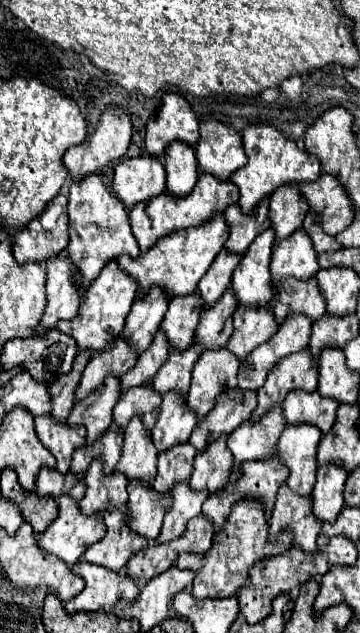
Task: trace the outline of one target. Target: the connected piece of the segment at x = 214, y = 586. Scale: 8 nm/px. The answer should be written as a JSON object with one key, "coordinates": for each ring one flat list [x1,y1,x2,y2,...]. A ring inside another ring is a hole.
{"coordinates":[[242,498,232,506,232,512,226,520,226,526,214,534,212,548,206,554,192,554,184,552,178,556,176,566,188,568,196,574,192,594,196,600,202,598,230,598,236,596,242,586,248,584,248,570,254,562,262,560,264,556,282,554,292,544,292,532,282,530,276,540,270,540,268,534,268,518,264,512,264,504,256,498]]}

